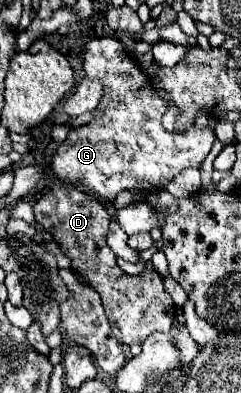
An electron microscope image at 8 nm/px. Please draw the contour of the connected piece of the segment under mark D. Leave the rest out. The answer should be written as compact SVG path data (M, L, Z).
M55 183L39 193L33 203L33 211L37 223L41 223L53 235L63 255L69 257L71 269L83 277L85 283L97 289L111 325L111 333L121 343L141 345L151 333L167 331L171 327L177 307L171 295L165 291L163 277L155 269L145 269L139 275L127 275L119 269L117 257L107 245L111 217L97 197L89 193L83 195L83 191L71 187L69 183Z

